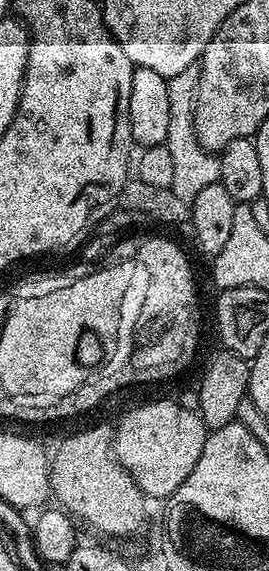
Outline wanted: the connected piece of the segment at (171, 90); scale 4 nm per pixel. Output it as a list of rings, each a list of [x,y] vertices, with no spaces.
[[[199,63],[191,64],[178,75],[167,79],[168,95],[170,96],[170,126],[167,127],[167,139],[165,145],[171,153],[171,163],[174,164],[174,178],[171,191],[181,201],[191,205],[203,187],[220,181],[221,161],[210,150],[205,150],[198,141],[197,132],[194,129],[194,107],[196,105],[196,93],[198,80],[201,77]]]

